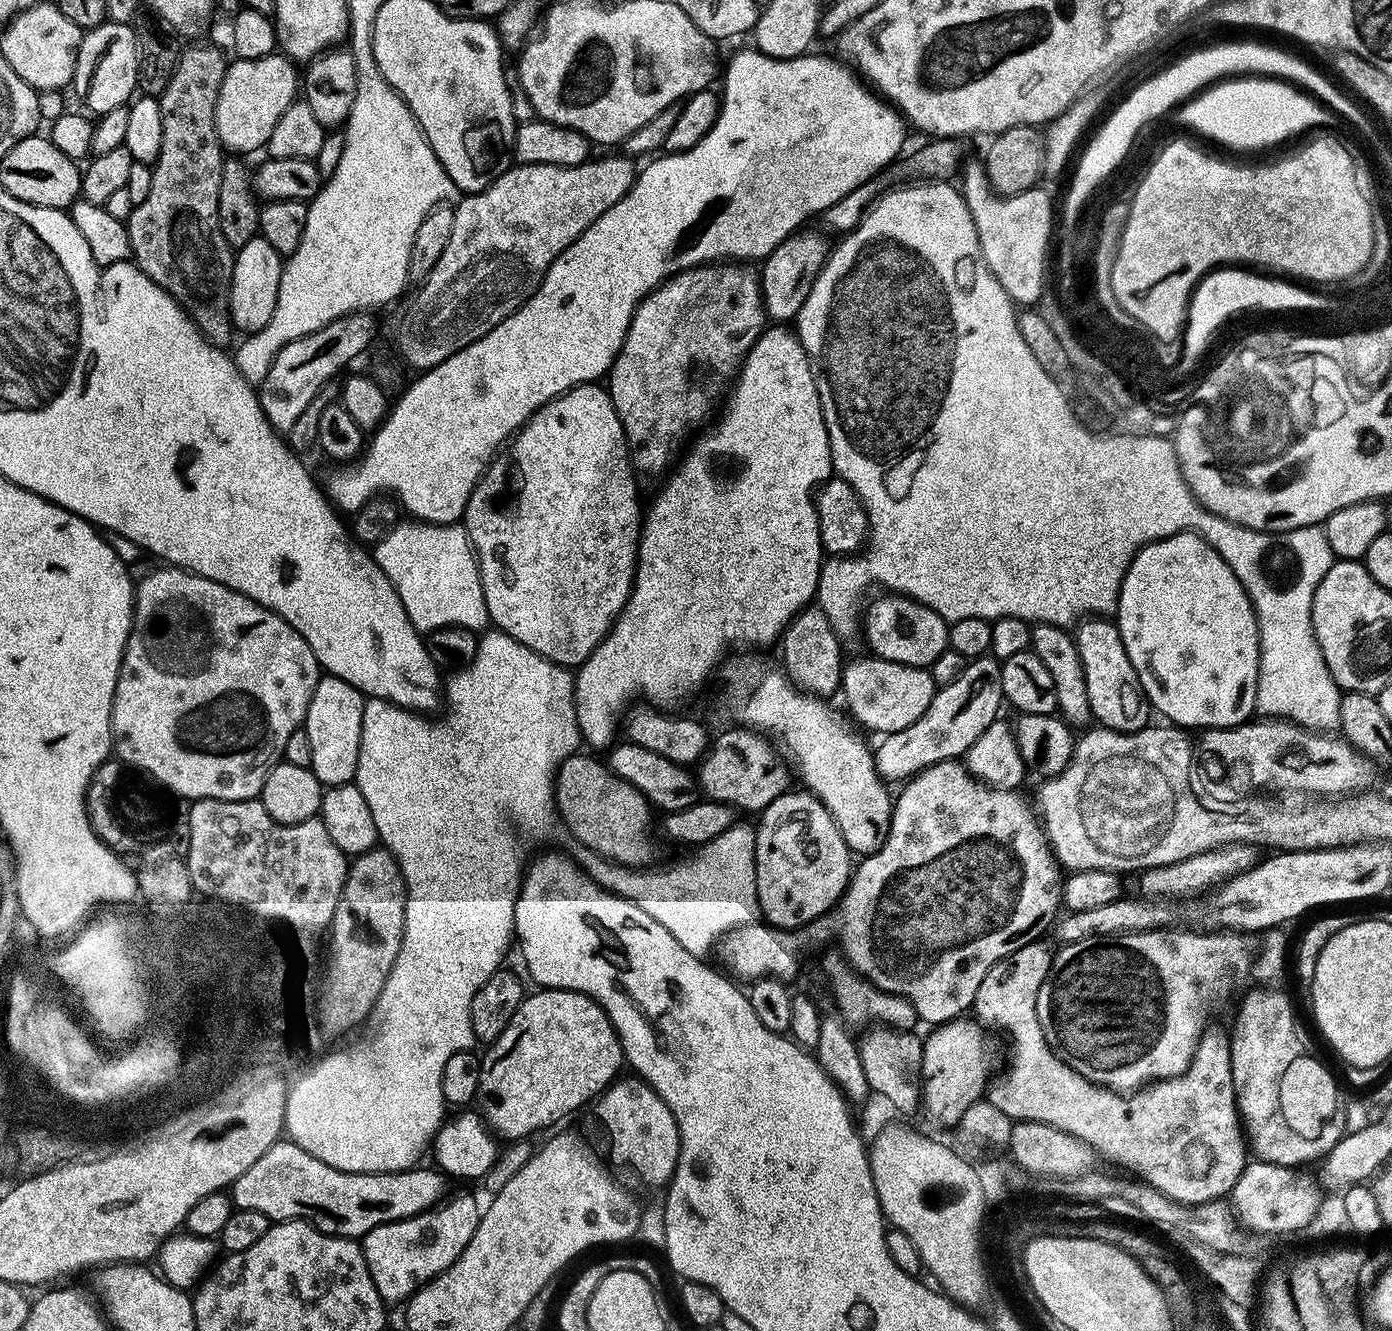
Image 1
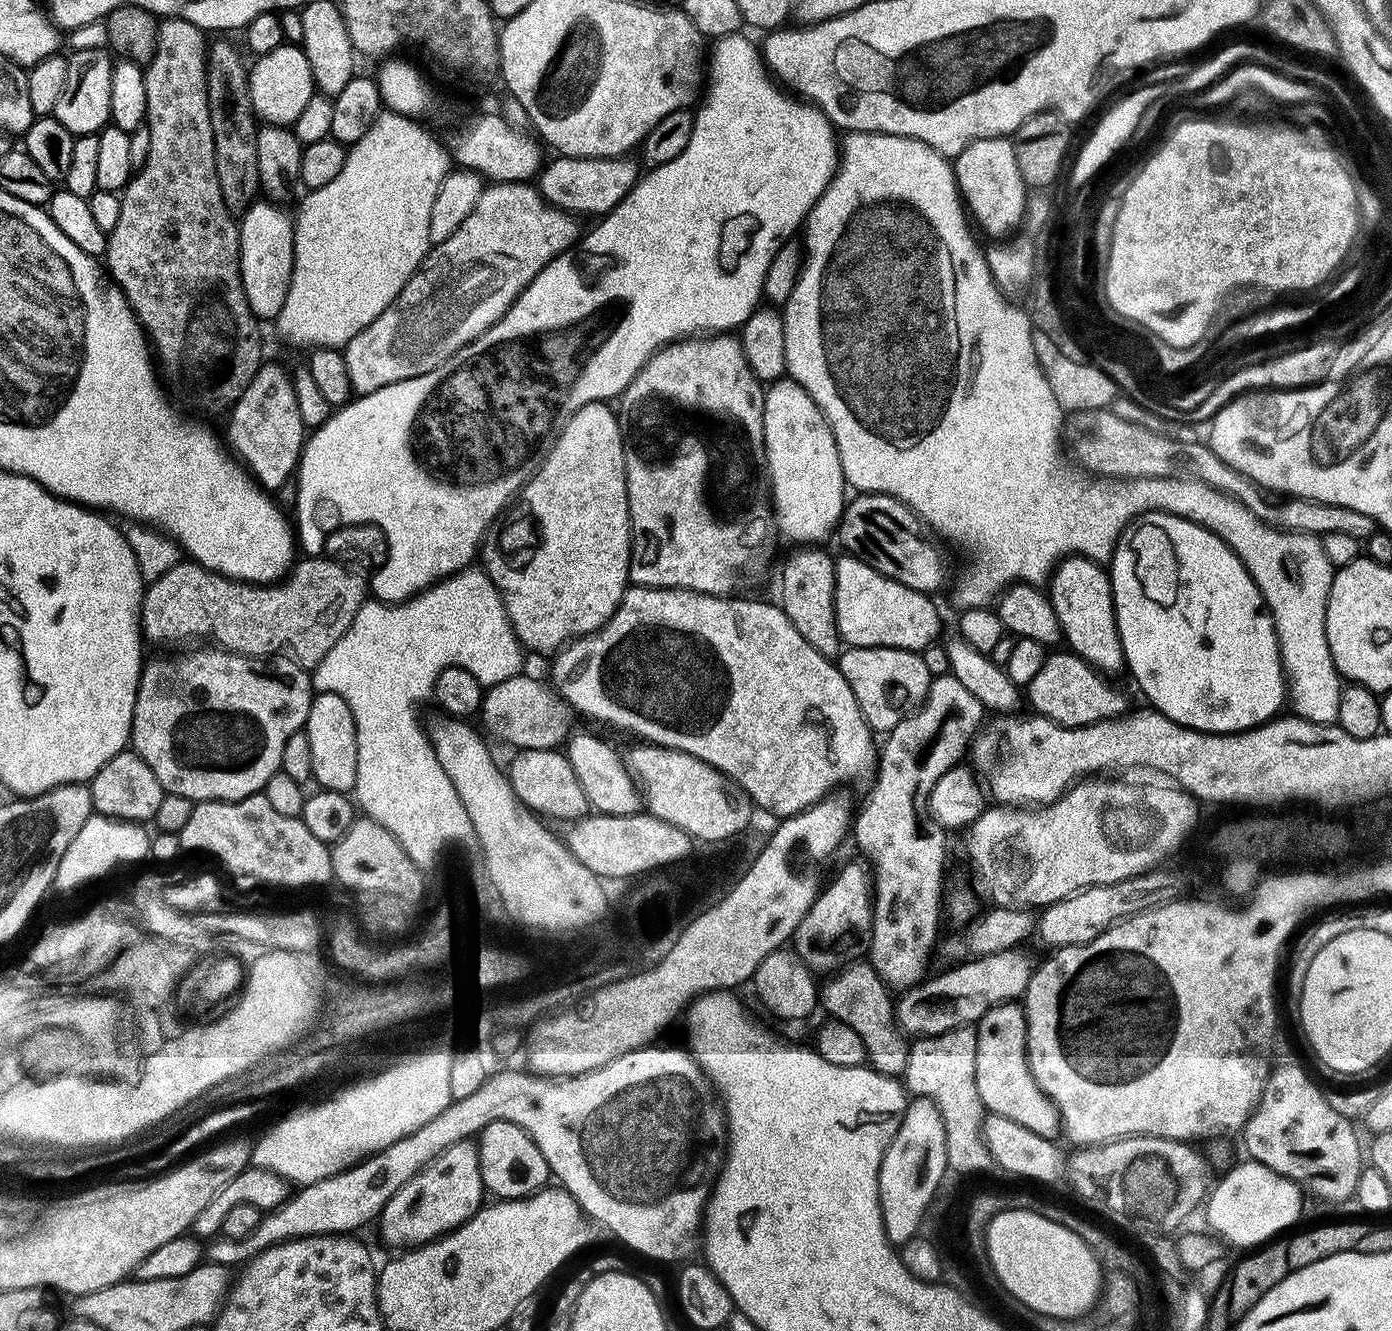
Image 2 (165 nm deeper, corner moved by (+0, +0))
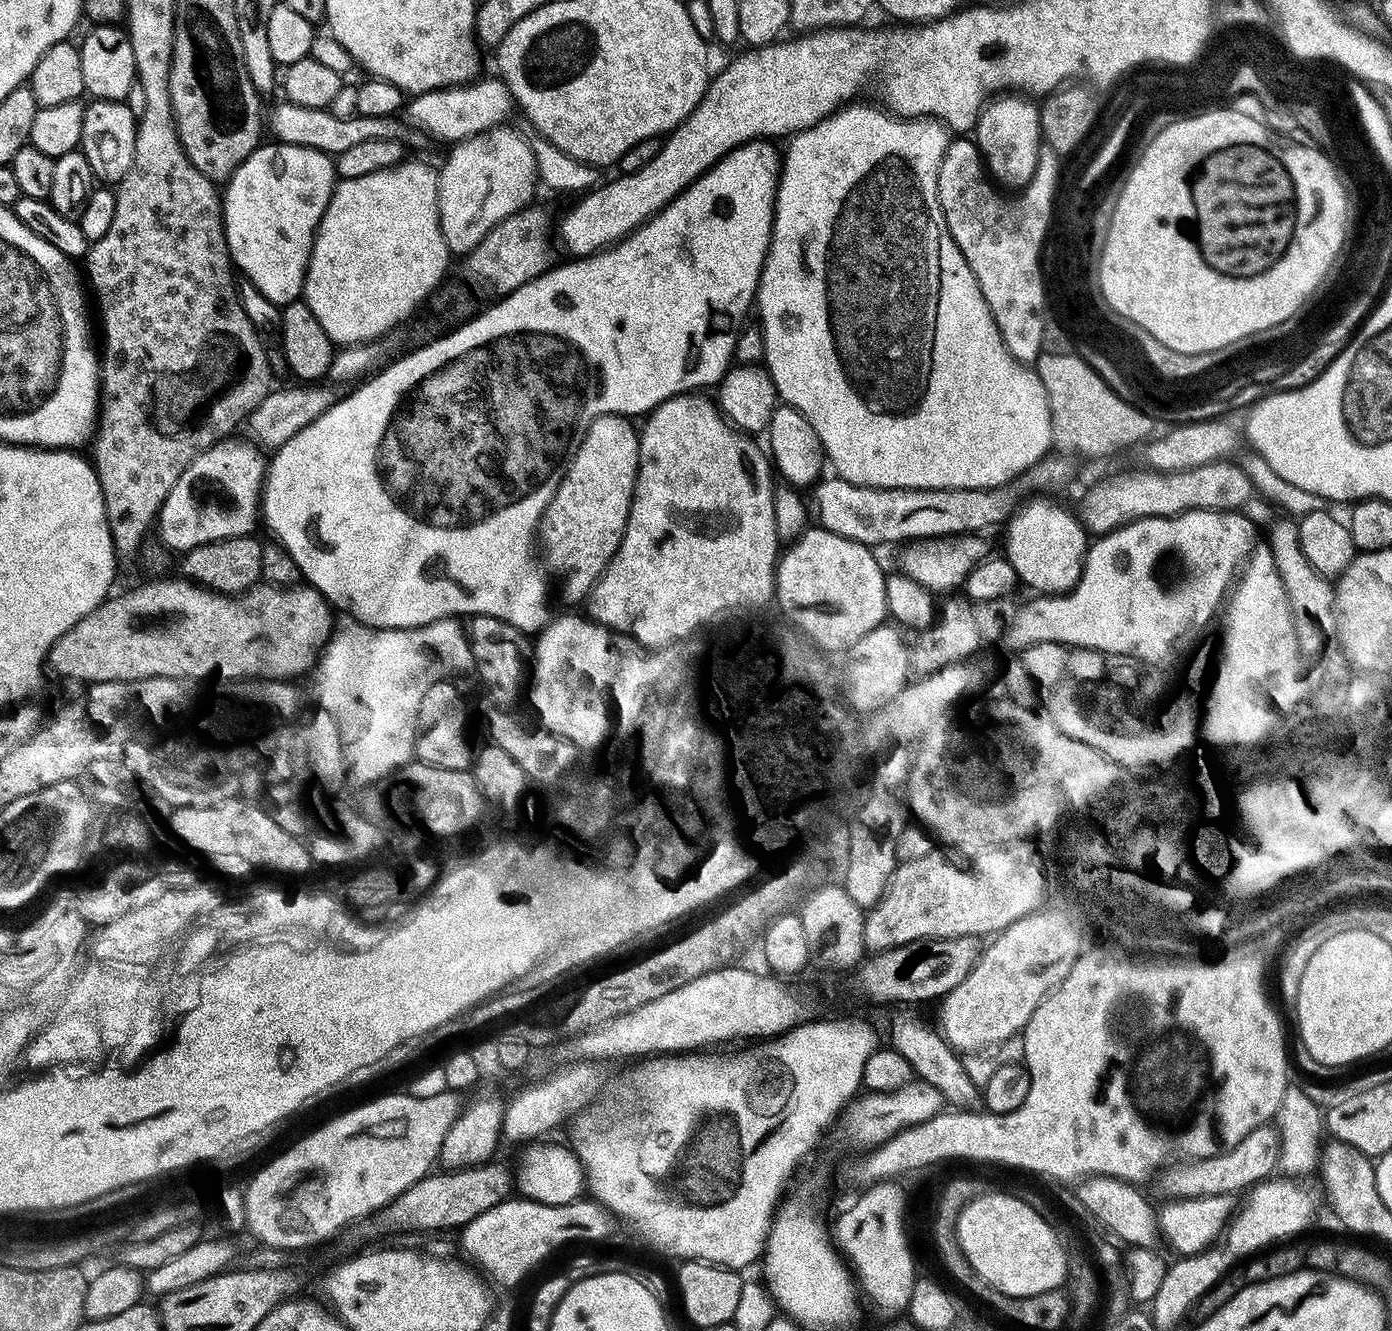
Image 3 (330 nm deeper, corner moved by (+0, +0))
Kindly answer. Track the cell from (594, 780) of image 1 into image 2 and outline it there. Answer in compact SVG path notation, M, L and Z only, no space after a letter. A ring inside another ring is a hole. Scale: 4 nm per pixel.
M555 748L526 749L517 751L515 755L512 765L506 768L506 775L514 794L526 808L531 808L541 817L553 816L565 822L577 821L589 811L588 798L563 751Z

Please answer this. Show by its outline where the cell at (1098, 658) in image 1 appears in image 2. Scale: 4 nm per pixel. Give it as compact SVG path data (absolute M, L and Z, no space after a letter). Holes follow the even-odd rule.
M1065 556L1056 565L1046 595L1052 601L1067 647L1101 674L1112 674L1125 667L1124 647L1116 621L1112 597L1112 577L1099 563L1085 556Z

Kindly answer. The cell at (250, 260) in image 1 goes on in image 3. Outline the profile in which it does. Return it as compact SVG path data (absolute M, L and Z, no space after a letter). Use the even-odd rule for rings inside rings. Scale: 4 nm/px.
M261 143L223 185L224 233L233 265L248 275L245 276L247 283L253 284L270 302L283 306L293 304L304 295L304 279L312 257L316 228L324 217L338 177L333 157L327 152L297 144L271 143Z

